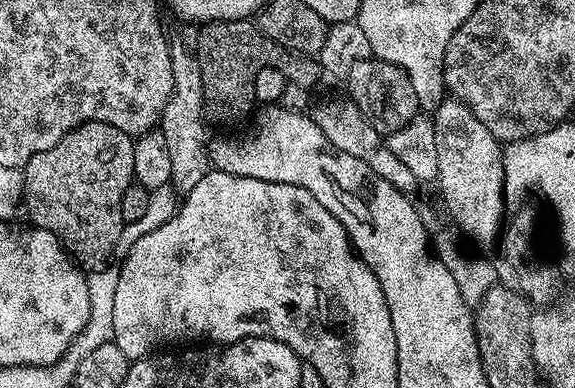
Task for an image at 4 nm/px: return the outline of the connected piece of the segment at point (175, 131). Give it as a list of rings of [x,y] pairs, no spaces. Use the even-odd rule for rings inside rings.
[[[178,43],[172,45],[170,69],[174,71],[174,87],[164,110],[160,112],[158,131],[166,139],[166,147],[170,151],[171,184],[177,194],[186,195],[194,191],[202,179],[210,172],[208,159],[208,143],[210,133],[204,130],[204,92],[202,91],[202,71],[198,67],[198,59],[191,48],[183,49]]]

